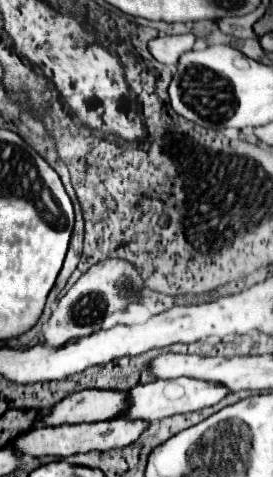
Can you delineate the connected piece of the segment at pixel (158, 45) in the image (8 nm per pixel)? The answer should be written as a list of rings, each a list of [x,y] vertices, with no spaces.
[[[194,34],[158,36],[158,38],[154,38],[154,40],[148,42],[148,50],[150,50],[150,54],[152,54],[158,62],[170,66],[170,64],[176,64],[178,58],[180,58],[184,52],[192,50],[194,40],[196,40]]]

